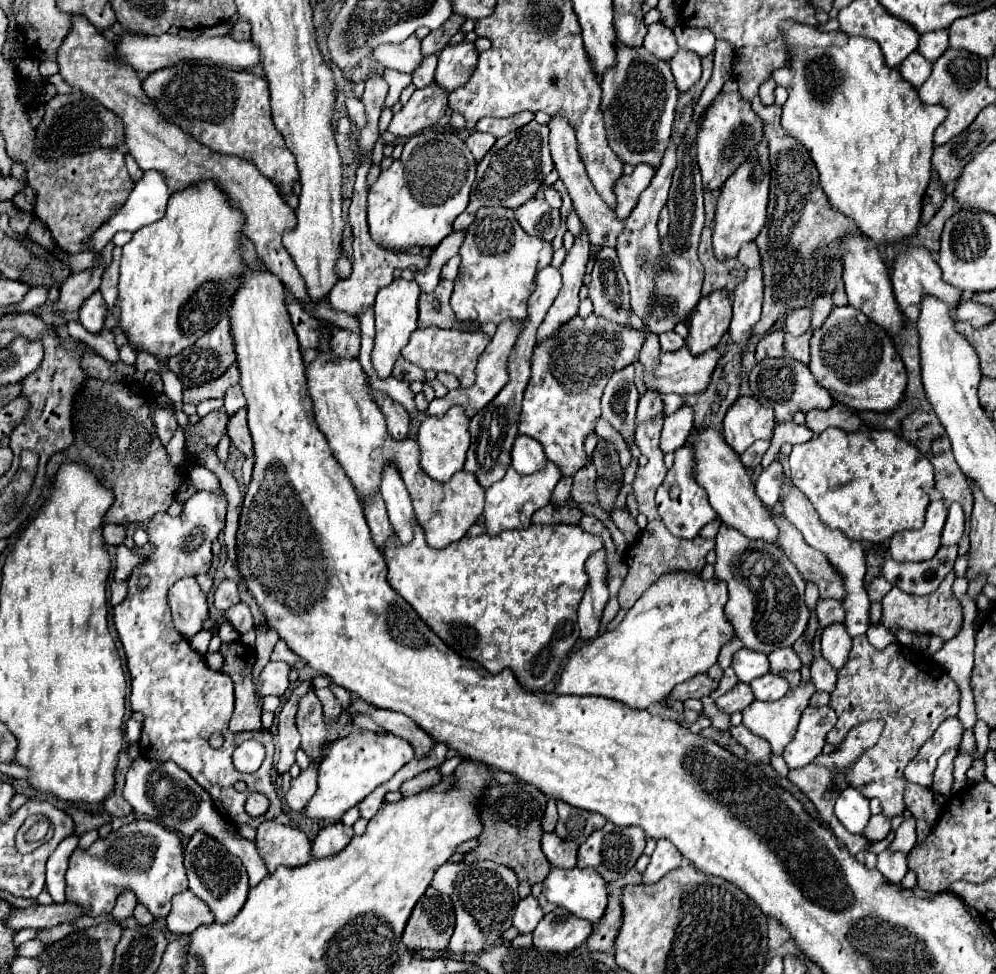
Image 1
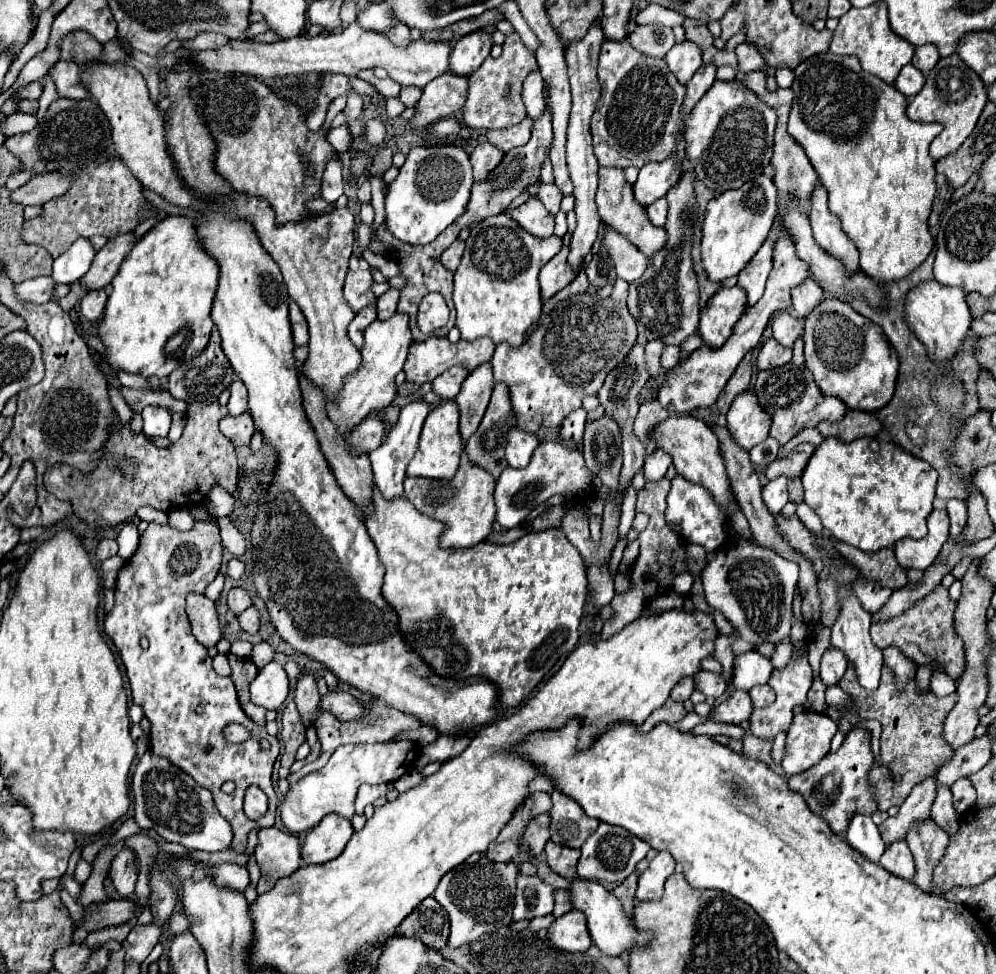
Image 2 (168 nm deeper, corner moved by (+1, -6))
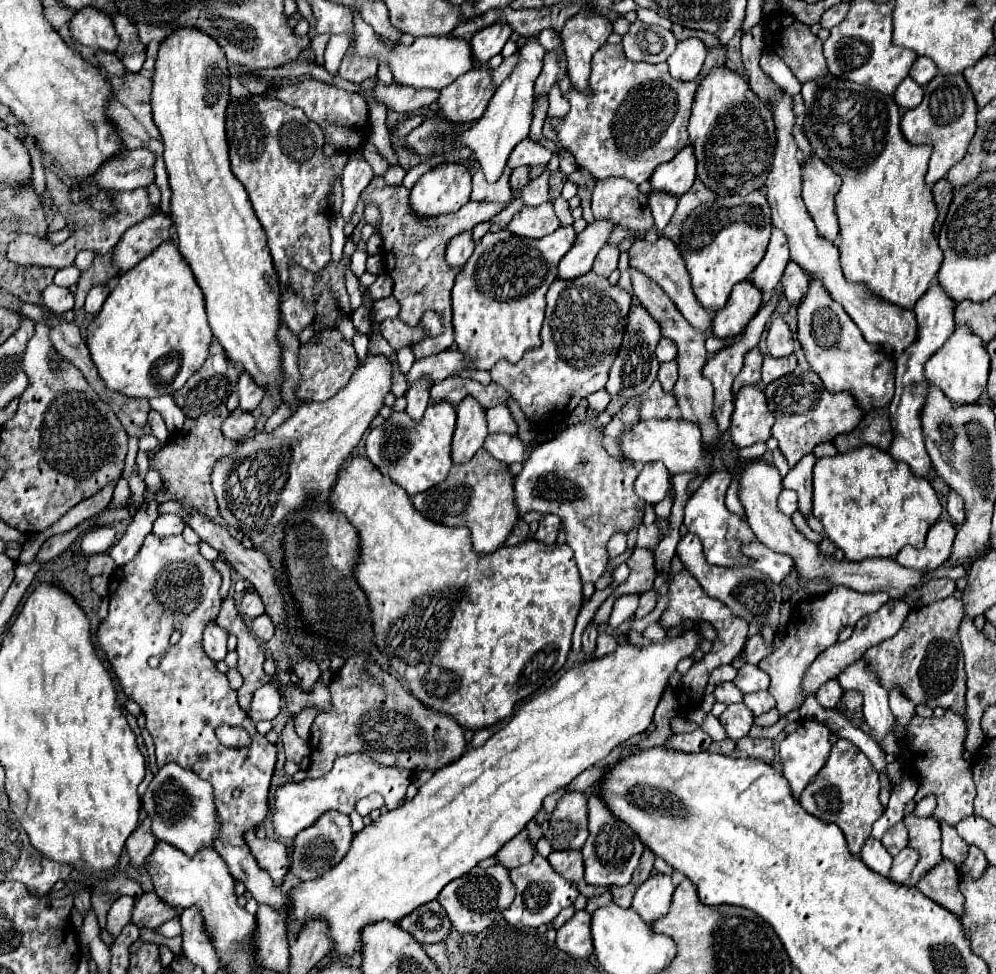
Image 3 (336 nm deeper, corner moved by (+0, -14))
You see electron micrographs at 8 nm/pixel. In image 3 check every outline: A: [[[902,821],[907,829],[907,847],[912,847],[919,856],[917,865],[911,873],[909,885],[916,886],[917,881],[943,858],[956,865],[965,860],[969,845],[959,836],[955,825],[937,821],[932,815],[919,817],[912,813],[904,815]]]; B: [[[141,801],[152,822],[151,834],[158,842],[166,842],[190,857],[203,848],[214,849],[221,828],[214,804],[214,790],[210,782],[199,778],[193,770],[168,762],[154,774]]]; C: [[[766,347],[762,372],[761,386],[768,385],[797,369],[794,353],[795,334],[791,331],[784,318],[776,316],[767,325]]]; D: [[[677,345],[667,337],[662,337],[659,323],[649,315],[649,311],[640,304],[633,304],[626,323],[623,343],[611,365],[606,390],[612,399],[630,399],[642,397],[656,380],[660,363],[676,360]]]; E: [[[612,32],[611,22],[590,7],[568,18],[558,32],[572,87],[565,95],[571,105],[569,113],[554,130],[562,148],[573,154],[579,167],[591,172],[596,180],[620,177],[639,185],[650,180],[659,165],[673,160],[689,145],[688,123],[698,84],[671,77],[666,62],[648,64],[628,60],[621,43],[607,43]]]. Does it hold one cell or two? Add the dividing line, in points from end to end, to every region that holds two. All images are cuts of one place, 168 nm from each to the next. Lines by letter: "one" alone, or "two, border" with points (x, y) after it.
A: two, border (940, 821), (940, 852), (944, 857)
B: one
C: two, border (767, 353), (774, 357), (794, 353)
D: two, border (662, 337), (656, 343), (654, 351), (656, 359), (660, 362)
E: two, border (606, 43), (591, 58), (588, 80), (591, 93), (583, 93), (571, 87)

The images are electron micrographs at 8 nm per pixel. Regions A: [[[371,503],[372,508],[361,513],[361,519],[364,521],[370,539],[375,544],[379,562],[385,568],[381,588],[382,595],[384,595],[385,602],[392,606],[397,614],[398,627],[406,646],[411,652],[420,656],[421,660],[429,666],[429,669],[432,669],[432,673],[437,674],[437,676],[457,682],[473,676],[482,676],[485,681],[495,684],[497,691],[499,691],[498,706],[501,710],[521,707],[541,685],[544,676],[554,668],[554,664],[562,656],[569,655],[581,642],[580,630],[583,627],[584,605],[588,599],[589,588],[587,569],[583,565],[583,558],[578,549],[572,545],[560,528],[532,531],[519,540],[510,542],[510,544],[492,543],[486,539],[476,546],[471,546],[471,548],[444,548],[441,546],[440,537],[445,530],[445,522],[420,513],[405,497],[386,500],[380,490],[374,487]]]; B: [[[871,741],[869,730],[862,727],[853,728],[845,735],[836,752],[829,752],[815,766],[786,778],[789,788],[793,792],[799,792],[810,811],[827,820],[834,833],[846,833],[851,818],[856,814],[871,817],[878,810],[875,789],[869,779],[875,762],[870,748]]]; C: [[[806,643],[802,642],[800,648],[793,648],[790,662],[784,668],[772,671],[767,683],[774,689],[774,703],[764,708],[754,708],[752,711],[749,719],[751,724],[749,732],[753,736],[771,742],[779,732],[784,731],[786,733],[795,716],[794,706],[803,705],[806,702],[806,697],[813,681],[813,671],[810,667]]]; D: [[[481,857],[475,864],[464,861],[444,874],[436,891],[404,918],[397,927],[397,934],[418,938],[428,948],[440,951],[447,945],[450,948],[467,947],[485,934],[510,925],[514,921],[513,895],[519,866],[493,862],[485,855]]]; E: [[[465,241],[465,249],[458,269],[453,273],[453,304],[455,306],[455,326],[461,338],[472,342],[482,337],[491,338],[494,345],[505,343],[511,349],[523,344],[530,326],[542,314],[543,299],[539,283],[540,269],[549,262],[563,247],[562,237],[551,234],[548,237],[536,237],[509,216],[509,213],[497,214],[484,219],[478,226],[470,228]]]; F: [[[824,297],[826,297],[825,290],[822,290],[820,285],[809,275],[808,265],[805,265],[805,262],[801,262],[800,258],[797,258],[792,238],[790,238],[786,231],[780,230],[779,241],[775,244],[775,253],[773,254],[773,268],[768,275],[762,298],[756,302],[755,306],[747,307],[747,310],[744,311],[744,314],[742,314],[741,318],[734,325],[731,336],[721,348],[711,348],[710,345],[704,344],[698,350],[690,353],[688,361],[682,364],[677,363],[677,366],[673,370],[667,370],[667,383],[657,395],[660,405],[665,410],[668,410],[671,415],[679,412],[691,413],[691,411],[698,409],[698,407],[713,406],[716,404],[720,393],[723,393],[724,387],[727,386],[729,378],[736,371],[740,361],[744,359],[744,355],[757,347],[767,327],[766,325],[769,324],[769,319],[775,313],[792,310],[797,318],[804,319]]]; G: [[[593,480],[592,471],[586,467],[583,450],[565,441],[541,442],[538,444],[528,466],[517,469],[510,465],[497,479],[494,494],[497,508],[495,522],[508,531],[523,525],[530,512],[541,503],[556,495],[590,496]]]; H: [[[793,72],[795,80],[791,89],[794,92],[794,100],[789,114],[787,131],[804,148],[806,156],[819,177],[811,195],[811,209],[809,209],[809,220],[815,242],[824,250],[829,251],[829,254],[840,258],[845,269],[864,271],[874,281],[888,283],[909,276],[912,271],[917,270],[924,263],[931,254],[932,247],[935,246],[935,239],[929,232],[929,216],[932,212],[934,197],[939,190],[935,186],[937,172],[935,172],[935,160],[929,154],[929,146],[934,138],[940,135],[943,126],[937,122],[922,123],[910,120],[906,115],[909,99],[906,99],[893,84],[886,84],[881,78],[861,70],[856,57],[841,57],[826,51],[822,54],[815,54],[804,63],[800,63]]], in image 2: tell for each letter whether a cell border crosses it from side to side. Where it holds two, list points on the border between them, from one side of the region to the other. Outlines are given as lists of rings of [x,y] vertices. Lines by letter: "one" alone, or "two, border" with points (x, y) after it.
A: one
B: one
C: one
D: two, border (431, 894), (447, 914), (449, 921), (447, 944)
E: one
F: two, border (810, 276), (802, 279), (789, 291), (791, 309)
G: one
H: two, border (818, 181), (827, 191), (828, 208), (839, 219), (840, 228), (855, 246), (859, 269)

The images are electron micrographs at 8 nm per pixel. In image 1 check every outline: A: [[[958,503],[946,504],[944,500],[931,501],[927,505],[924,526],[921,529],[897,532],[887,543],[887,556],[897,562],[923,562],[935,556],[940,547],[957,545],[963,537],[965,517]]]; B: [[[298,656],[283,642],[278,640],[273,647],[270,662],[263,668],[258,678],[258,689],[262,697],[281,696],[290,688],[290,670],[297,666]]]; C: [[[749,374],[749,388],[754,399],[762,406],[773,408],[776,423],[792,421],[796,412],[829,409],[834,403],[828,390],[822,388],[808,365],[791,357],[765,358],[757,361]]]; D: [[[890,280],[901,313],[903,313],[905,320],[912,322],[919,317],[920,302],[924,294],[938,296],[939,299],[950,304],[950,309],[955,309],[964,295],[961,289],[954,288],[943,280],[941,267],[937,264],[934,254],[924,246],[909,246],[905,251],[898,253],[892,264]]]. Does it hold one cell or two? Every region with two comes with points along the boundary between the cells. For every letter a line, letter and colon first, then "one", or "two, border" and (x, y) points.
A: two, border (948, 504), (947, 514), (939, 538), (940, 546)
B: two, border (270, 661), (284, 660), (292, 668)
C: one
D: one

